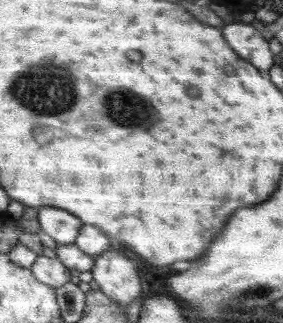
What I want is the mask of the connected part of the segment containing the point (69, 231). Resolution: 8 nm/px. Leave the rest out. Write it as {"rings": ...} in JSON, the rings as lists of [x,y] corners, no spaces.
{"rings":[[[45,205],[40,208],[40,222],[42,224],[41,231],[55,239],[57,244],[75,244],[85,224],[76,214],[63,208],[56,208],[53,205]]]}

